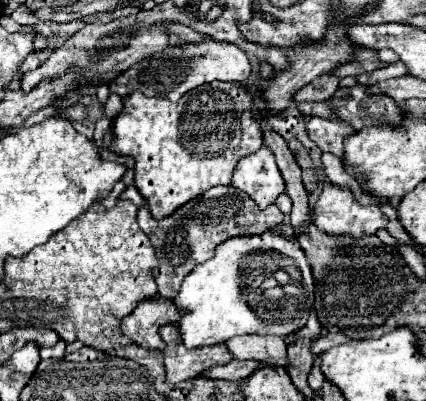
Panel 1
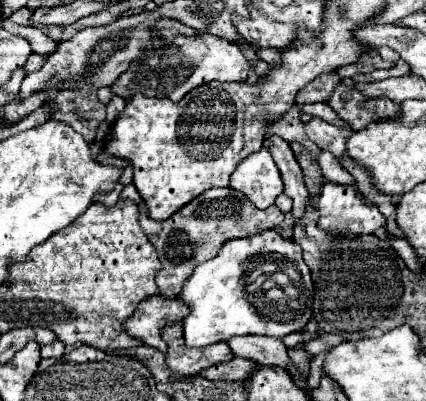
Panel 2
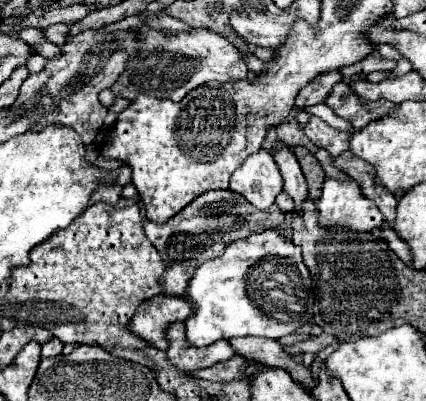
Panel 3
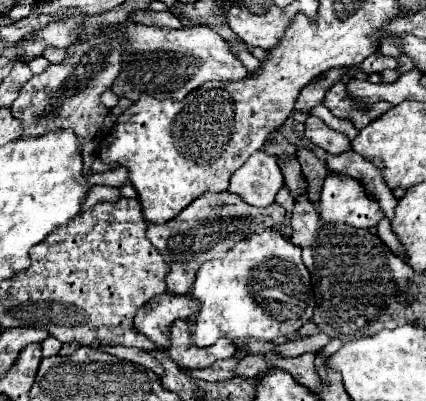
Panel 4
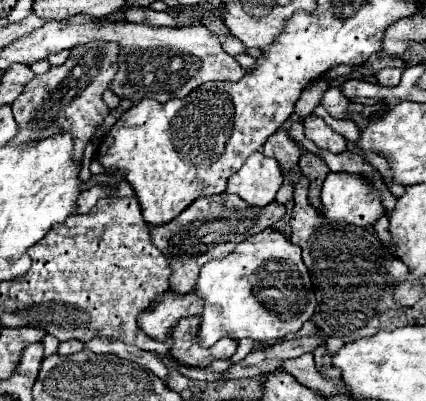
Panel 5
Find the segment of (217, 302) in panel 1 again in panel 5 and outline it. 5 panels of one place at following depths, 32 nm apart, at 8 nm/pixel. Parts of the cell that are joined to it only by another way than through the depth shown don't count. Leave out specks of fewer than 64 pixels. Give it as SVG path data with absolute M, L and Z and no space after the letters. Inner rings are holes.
M272 228L240 242L234 248L234 252L230 252L226 258L210 260L208 264L204 264L204 268L200 270L194 294L204 300L204 312L200 314L200 326L198 326L198 338L196 338L198 344L202 346L212 346L224 336L232 340L252 338L256 342L270 342L276 338L284 338L290 332L298 332L302 324L312 318L316 308L312 280L302 262L300 248Z

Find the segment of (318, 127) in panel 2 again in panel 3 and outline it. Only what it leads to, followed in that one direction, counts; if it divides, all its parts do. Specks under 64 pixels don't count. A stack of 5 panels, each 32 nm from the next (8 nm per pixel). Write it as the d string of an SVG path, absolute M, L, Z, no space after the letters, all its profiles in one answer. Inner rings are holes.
M310 116L308 124L304 126L304 132L306 132L306 136L308 136L318 148L328 150L334 158L348 150L350 132L336 130L336 128L328 126L324 120L320 120L320 118L316 118L316 116Z

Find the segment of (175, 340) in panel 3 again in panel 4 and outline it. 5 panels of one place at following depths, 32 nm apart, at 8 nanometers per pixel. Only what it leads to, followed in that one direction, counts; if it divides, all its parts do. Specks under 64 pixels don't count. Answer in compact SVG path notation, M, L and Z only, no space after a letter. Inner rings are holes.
M176 320L170 330L170 348L168 356L178 364L182 370L194 370L194 368L208 368L216 360L234 356L234 344L228 340L220 340L210 348L198 348L192 346L188 336L188 320Z

